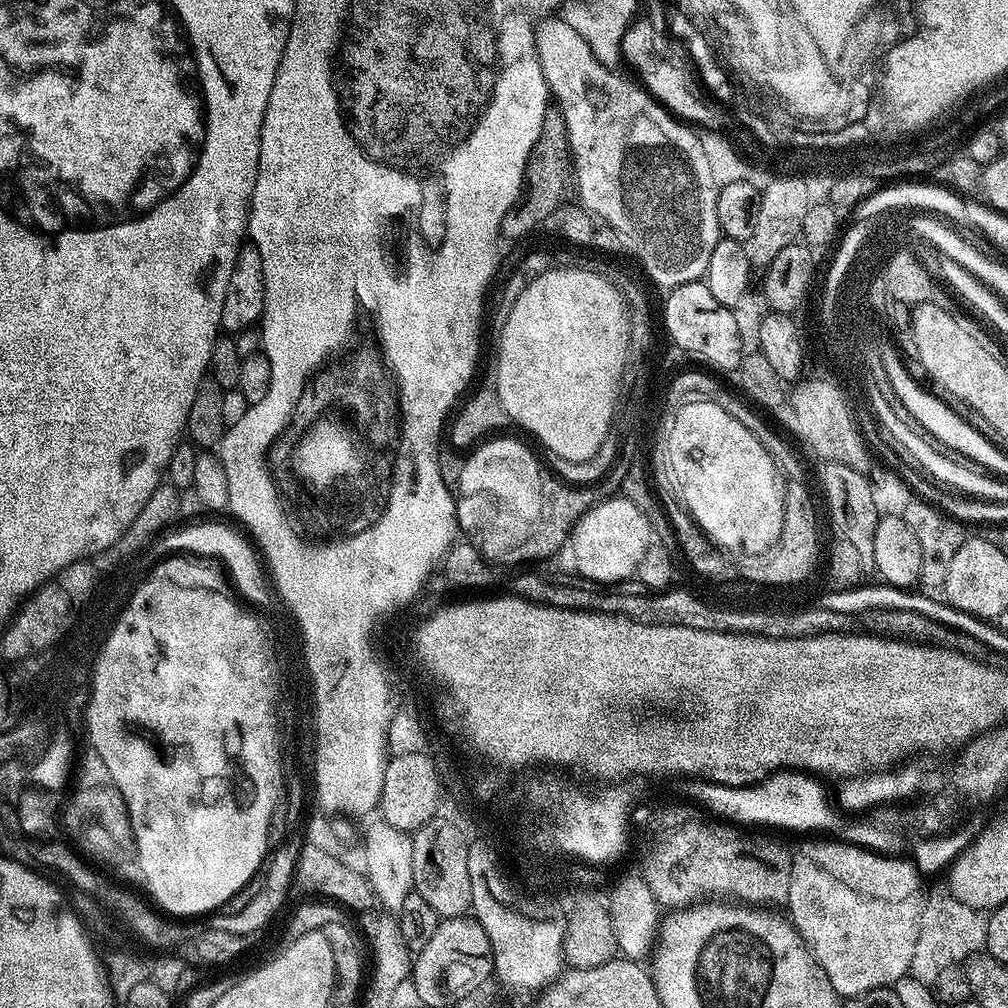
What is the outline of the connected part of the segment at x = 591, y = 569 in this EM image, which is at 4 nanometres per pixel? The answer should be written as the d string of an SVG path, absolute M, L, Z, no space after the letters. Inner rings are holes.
M605 498L574 525L570 549L577 570L588 579L585 581L600 586L616 586L619 580L631 581L635 577L638 562L642 562L642 554L646 554L653 540L652 528L634 502L623 498Z

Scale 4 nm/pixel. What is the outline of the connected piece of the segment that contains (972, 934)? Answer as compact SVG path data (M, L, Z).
M929 887L924 901L918 942L914 946L910 974L919 982L932 986L943 969L946 967L955 969L959 965L959 960L965 959L964 951L968 951L968 954L976 954L984 948L987 925L988 922L983 911L966 908L952 896L952 891L948 887Z

